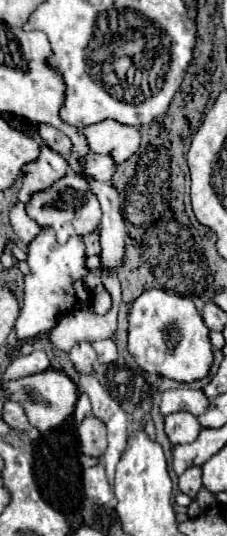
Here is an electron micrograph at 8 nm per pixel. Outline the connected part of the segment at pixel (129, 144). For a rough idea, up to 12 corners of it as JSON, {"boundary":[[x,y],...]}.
{"boundary":[[116,120],[86,126],[90,152],[112,156],[116,166],[140,146],[138,128]]}

